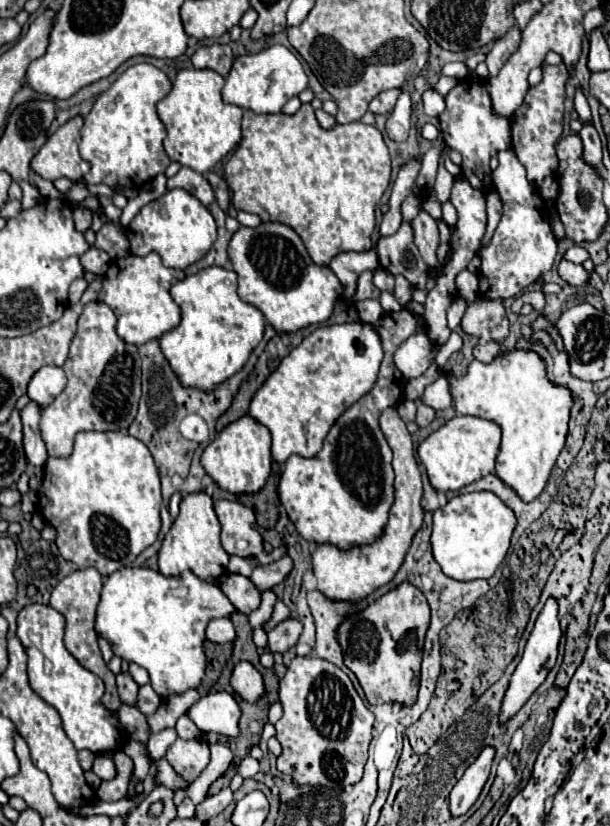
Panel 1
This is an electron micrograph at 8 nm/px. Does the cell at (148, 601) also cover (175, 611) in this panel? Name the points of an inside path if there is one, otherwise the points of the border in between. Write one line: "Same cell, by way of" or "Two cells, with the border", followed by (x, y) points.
Same cell, by way of (150, 599)

